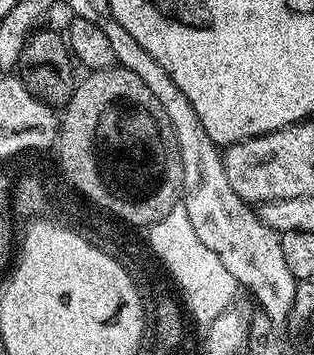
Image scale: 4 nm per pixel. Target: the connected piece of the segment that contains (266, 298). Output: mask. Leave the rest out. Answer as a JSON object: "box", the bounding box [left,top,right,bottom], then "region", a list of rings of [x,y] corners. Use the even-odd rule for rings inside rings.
{"box":[102,17,298,326],"region":[[[114,17],[102,30],[104,33],[110,31],[108,41],[111,42],[115,62],[140,77],[144,85],[155,93],[172,122],[183,166],[180,201],[196,237],[216,253],[224,269],[232,274],[239,286],[248,287],[258,301],[259,310],[271,317],[275,326],[283,326],[291,313],[298,280],[285,264],[281,236],[270,226],[264,225],[257,212],[229,185],[219,146],[205,132],[192,103],[180,92],[164,67]]]}

